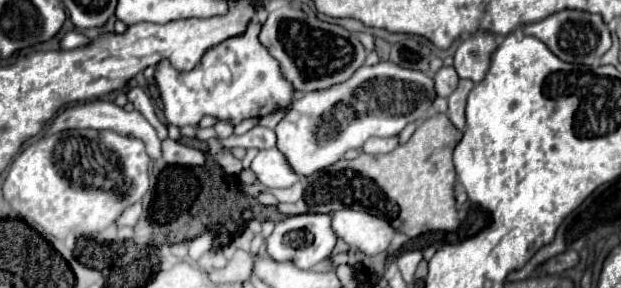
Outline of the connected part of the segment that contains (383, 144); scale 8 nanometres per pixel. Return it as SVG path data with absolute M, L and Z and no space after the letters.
M370 137L362 151L364 153L372 153L372 155L378 155L378 153L390 153L394 147L398 145L398 139L396 137L388 137L388 139L382 139L382 137Z

